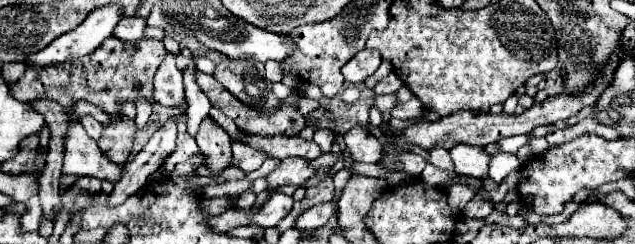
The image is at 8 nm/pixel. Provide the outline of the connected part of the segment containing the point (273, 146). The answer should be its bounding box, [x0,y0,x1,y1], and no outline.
[210,107,320,161]

